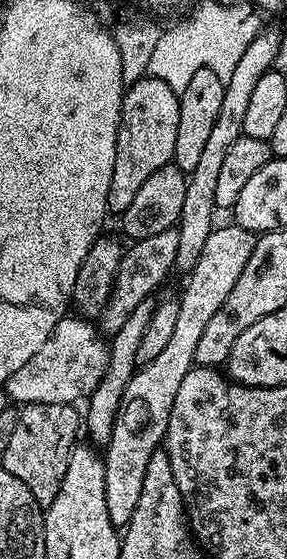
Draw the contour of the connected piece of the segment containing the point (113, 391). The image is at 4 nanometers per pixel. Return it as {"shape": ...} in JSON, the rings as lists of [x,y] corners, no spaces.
{"shape":[[[152,296],[142,300],[128,316],[122,328],[114,335],[111,335],[106,372],[103,374],[102,380],[99,381],[97,388],[86,400],[85,406],[87,408],[84,408],[82,420],[85,433],[88,432],[89,441],[93,445],[107,445],[110,436],[113,434],[114,420],[117,418],[118,408],[121,406],[126,384],[129,383],[138,368],[138,347],[142,342],[142,335],[146,332],[147,325],[150,324],[156,303],[157,299]]]}

